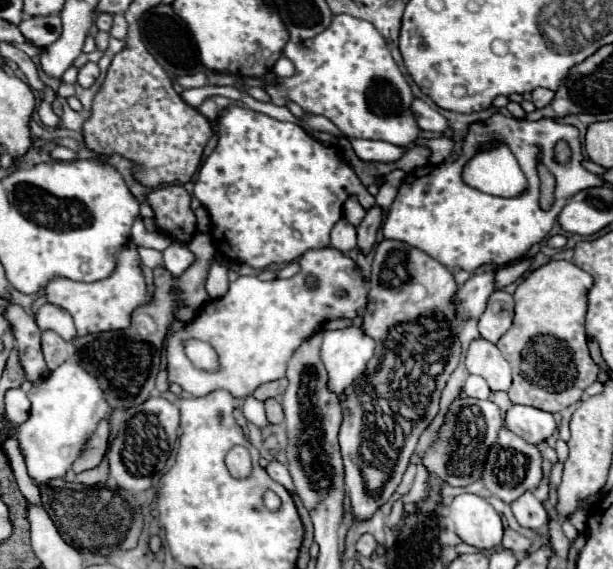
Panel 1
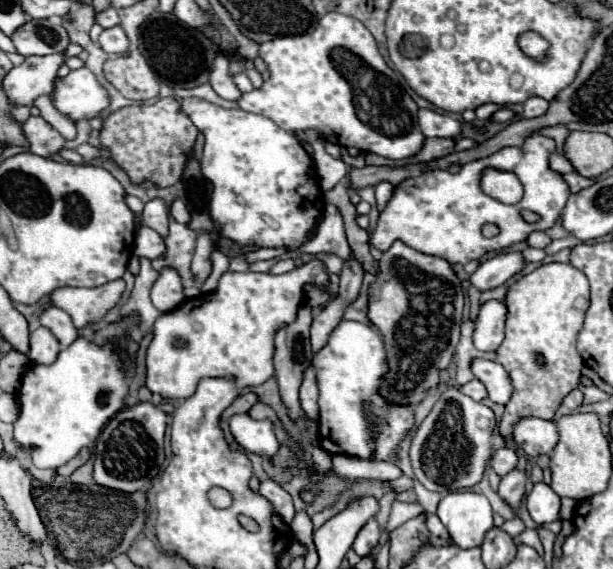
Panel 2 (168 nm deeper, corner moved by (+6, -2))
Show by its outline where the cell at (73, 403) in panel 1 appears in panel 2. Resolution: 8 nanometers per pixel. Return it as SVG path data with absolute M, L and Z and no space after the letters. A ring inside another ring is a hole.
M79 338L69 348L61 350L57 362L49 366L31 366L19 386L21 414L15 422L15 442L29 448L33 464L37 468L59 468L79 454L83 446L93 446L105 422L123 408L123 398L127 394L127 382L121 370L121 360L113 346L93 346L89 340Z

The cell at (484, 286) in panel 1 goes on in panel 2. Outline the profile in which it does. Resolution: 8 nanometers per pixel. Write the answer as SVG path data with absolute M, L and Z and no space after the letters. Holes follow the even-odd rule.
M507 252L507 254L497 254L495 258L485 260L475 274L471 274L469 282L479 290L493 290L501 284L505 284L513 274L517 274L519 270L523 270L525 262L523 256L519 252Z

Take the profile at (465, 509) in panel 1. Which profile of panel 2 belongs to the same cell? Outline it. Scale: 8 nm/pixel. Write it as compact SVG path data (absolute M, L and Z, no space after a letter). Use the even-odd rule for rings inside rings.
M449 492L437 508L437 516L445 524L451 540L461 548L473 548L481 546L485 534L493 528L493 510L485 496L475 492Z

